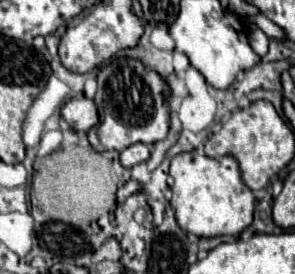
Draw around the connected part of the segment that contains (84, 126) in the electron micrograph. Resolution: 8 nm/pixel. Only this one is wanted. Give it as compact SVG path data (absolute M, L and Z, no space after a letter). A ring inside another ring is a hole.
M86 96L70 98L62 108L62 118L74 128L74 130L90 130L98 124L98 110L94 100Z

